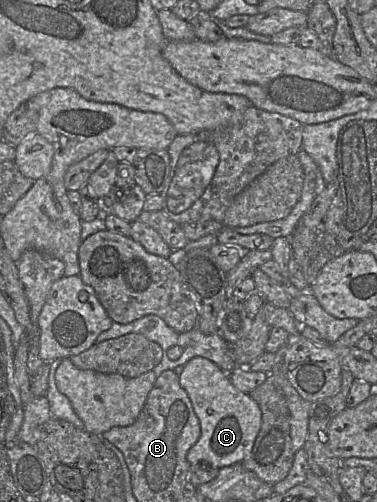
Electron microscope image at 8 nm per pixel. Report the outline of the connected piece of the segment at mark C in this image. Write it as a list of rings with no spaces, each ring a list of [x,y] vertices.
[[[203,357],[188,361],[179,379],[191,400],[201,428],[200,438],[188,451],[188,462],[207,462],[214,468],[242,463],[250,455],[261,428],[262,412],[258,403],[248,393],[236,389],[229,374]]]

